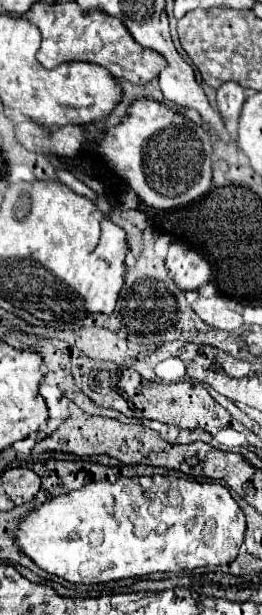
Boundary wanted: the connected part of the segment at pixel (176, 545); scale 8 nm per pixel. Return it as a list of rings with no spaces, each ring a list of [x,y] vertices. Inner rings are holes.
[[[154,475],[154,477],[120,477],[116,481],[102,481],[102,483],[88,483],[86,487],[80,487],[76,491],[70,491],[66,495],[60,495],[48,503],[44,503],[42,507],[38,507],[36,511],[28,513],[16,531],[16,539],[20,549],[34,559],[34,563],[48,571],[54,573],[58,577],[64,577],[66,581],[72,583],[106,583],[106,581],[114,581],[114,579],[126,579],[126,577],[144,577],[150,573],[158,573],[158,571],[176,571],[176,569],[196,569],[196,567],[206,567],[206,565],[228,565],[236,559],[242,543],[246,537],[246,517],[242,515],[242,509],[238,507],[238,503],[232,499],[230,491],[220,485],[220,483],[210,483],[210,481],[192,481],[186,477],[172,477],[172,475]]]

